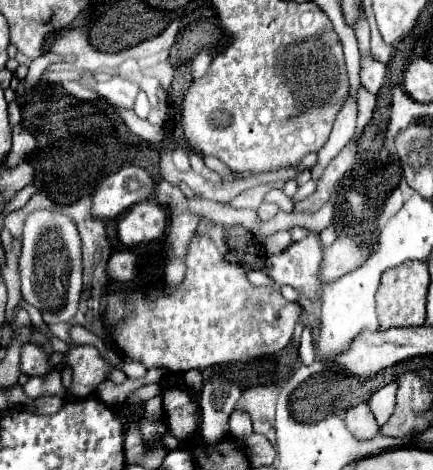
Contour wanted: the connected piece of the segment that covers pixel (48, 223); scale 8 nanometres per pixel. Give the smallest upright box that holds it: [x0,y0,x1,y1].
[19,210,81,324]

